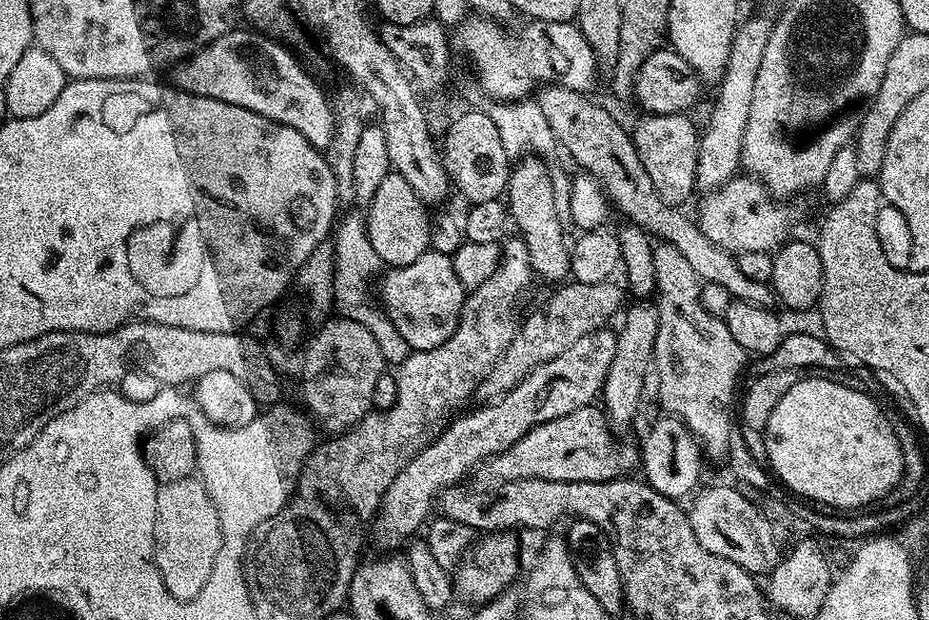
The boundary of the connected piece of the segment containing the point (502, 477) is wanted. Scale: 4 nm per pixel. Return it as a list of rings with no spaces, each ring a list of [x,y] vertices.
[[[595,403],[582,406],[578,410],[570,410],[570,414],[562,414],[562,418],[554,418],[550,422],[542,422],[542,426],[534,426],[510,450],[497,456],[491,456],[484,461],[485,481],[505,484],[511,480],[525,480],[526,478],[542,478],[554,482],[602,482],[603,480],[619,480],[637,471],[641,458],[641,449],[632,444],[619,444],[612,440],[614,428],[609,423],[603,407]]]

